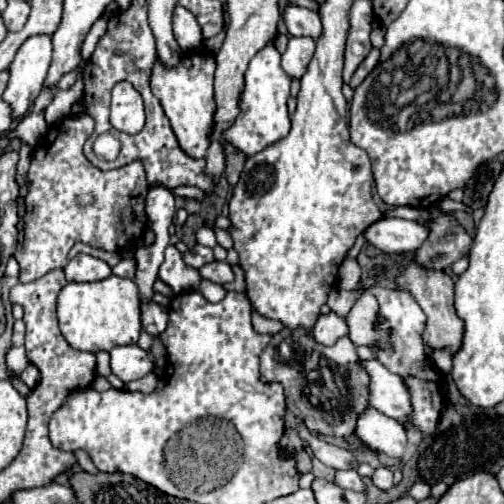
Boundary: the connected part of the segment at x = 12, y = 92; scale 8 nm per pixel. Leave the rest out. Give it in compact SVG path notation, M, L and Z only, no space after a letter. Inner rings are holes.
M36 34L30 36L16 52L14 62L10 66L10 82L2 94L2 98L14 110L14 120L22 118L40 94L42 82L50 66L50 50L50 36Z

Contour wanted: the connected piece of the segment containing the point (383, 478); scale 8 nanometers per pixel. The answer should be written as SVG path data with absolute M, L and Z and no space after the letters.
M384 466L376 468L376 472L374 472L374 476L372 476L372 482L374 482L374 486L378 486L380 490L388 490L388 488L394 486L392 472L390 472L388 468L384 468Z

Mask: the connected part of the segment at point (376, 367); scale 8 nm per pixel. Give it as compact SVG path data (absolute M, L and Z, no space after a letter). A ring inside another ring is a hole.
M360 360L360 366L370 376L368 386L368 400L372 408L378 408L382 414L400 420L410 412L410 396L406 396L406 386L402 378L388 372L378 364L378 360Z

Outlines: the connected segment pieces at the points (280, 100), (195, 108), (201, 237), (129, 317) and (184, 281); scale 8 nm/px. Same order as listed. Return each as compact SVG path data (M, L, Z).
M268 44L262 48L248 64L246 70L246 88L240 96L240 114L238 114L238 128L236 122L224 132L224 140L234 144L246 156L252 156L264 150L268 144L278 142L284 138L291 128L287 101L290 98L292 79L280 66L280 52Z
M194 52L194 54L184 54L182 62L172 68L166 70L160 62L154 64L152 70L152 78L150 78L150 86L154 96L160 100L172 130L178 138L180 148L192 156L192 158L204 158L206 156L206 148L208 148L208 136L210 136L210 128L212 128L212 116L214 116L214 88L212 88L212 80L214 80L214 56L212 54L202 54L202 52Z
M202 226L198 232L196 232L196 238L200 244L208 246L208 248L214 248L216 246L216 236L214 236L214 230L212 228L206 228Z
M108 276L98 282L68 282L58 296L58 322L74 350L100 352L120 344L136 344L140 336L140 292L134 280Z
M168 246L166 248L166 258L164 258L162 266L160 266L158 278L162 282L166 282L176 296L182 294L182 292L198 290L200 280L202 280L200 272L184 262L184 258L178 252L176 246Z

